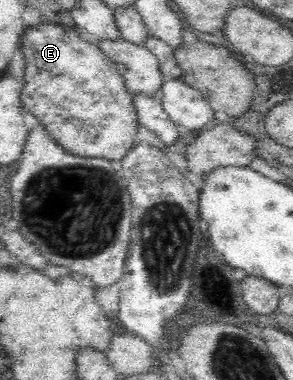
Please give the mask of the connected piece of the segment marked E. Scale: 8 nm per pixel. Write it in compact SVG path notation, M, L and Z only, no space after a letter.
M53 16L31 21L22 35L21 51L25 72L20 100L24 110L38 117L40 124L68 153L81 157L104 157L121 160L133 147L138 133L134 95L128 92L123 76L99 46L83 40L65 18Z

